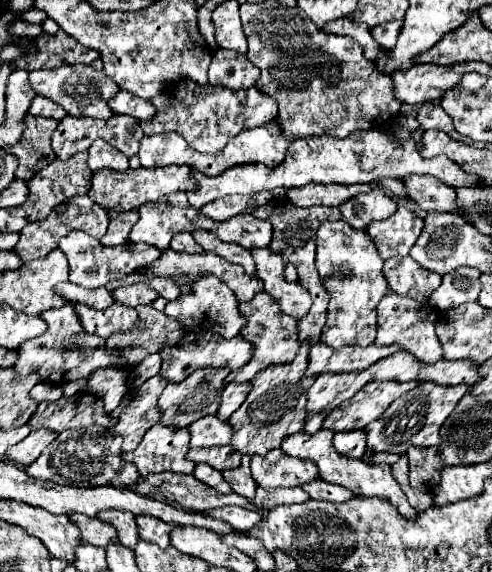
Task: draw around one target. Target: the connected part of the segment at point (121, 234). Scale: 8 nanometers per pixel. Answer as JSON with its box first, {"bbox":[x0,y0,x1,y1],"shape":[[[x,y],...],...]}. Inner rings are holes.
{"bbox":[101,210,139,246],"shape":[[[133,210],[133,212],[121,212],[121,214],[111,216],[107,234],[101,238],[101,244],[105,244],[105,246],[125,244],[129,240],[129,232],[131,232],[133,224],[137,222],[137,218],[139,218],[137,210]]]}

